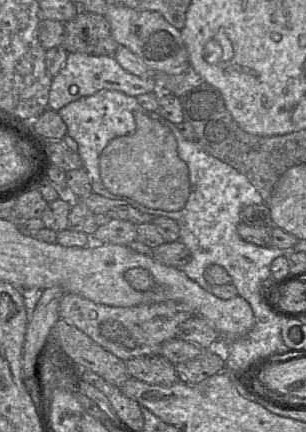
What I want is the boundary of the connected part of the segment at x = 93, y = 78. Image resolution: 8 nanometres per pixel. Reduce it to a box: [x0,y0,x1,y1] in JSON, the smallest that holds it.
[48,53,159,112]

